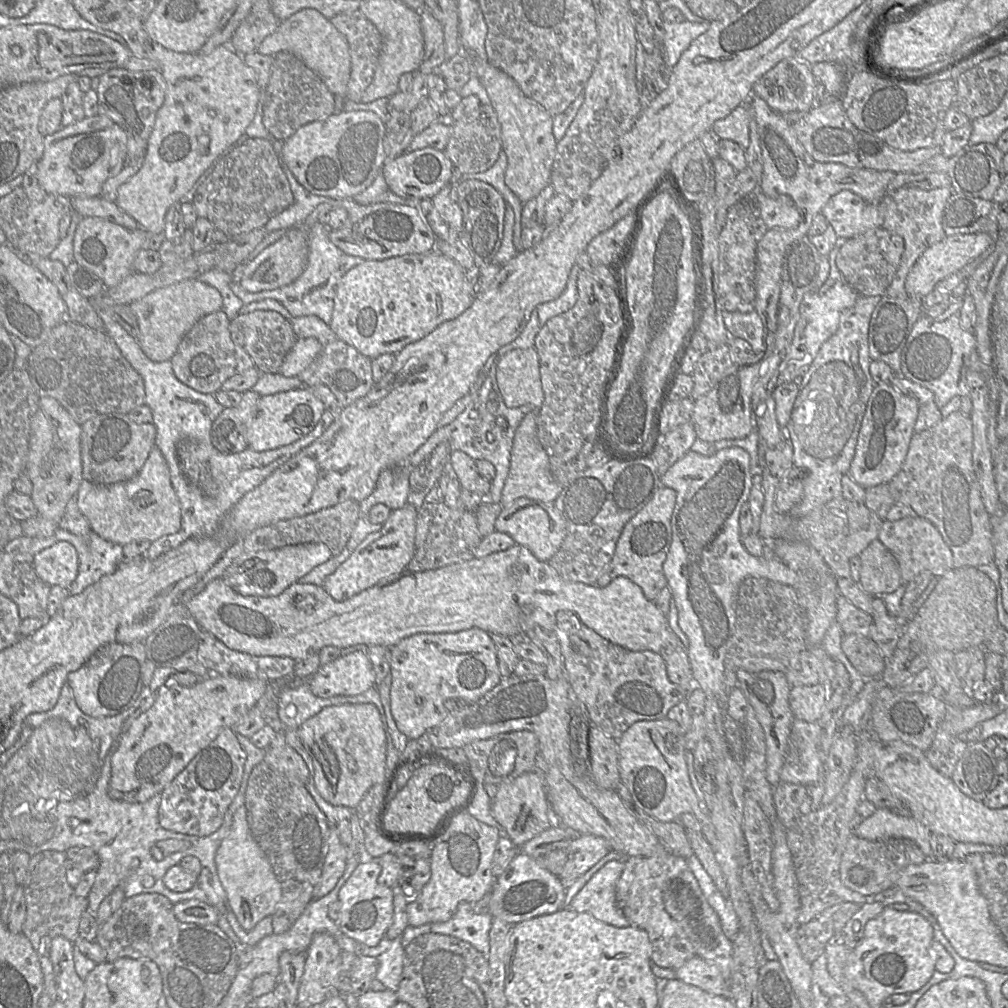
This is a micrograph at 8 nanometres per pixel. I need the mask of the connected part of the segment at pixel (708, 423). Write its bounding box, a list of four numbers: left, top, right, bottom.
[691,354,767,442]

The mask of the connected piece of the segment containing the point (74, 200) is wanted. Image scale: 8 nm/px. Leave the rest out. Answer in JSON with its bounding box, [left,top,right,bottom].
[71,196,138,230]

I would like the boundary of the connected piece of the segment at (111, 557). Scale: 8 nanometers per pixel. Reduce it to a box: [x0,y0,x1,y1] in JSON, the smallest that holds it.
[54,528,125,595]

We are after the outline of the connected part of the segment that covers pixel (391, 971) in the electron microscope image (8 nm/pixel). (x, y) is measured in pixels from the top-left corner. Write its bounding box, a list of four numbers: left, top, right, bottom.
[360,936,404,992]

